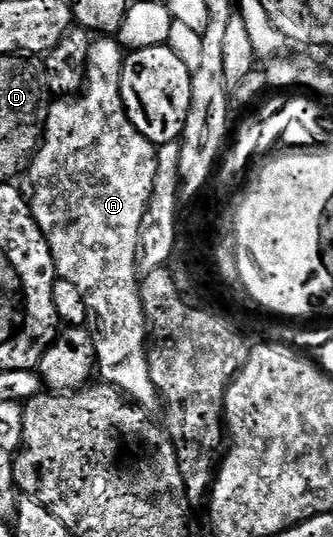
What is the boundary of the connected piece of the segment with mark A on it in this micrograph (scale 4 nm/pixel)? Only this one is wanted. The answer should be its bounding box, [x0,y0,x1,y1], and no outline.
[29,36,161,407]

